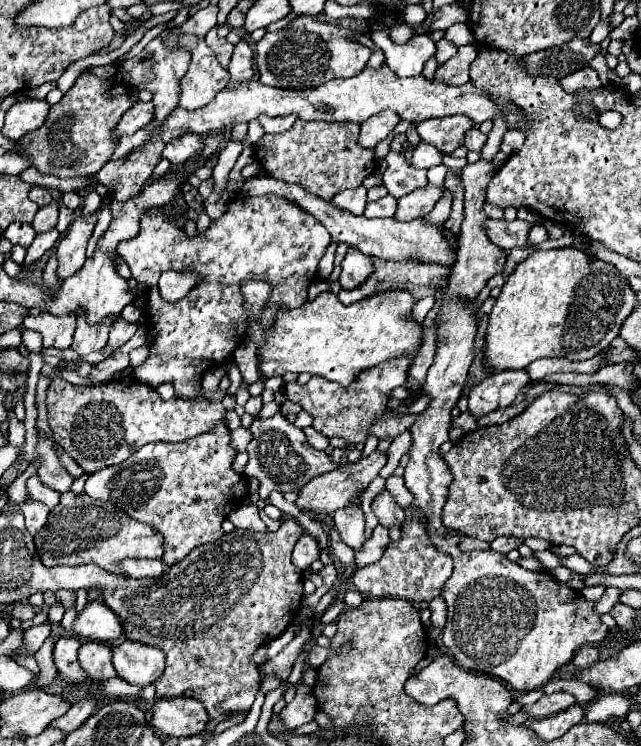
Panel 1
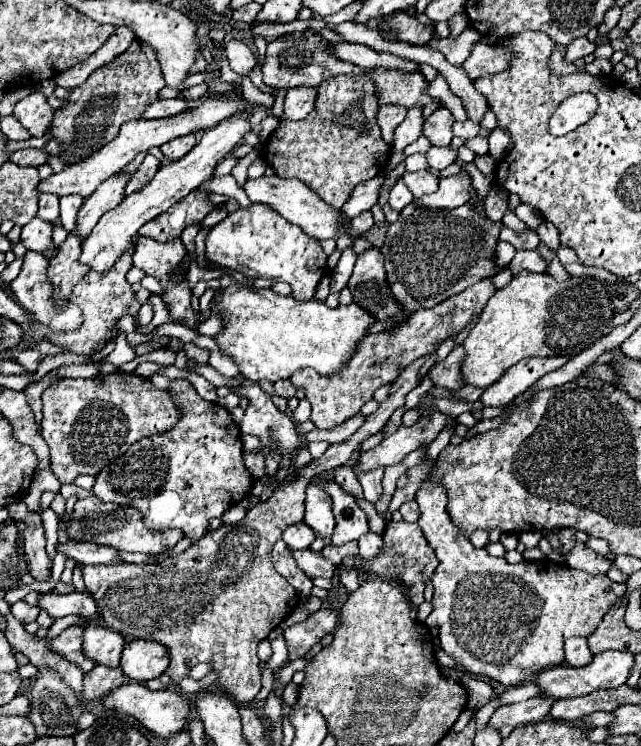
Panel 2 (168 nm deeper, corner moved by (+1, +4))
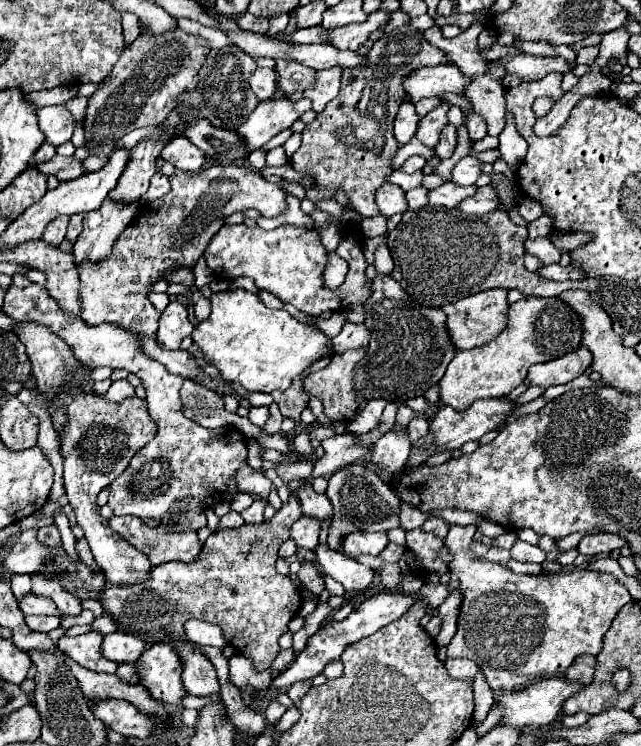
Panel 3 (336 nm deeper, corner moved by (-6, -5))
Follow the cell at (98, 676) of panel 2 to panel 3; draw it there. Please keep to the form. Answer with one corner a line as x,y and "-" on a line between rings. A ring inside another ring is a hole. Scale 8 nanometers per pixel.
119,665
117,667
117,673
115,673
123,683
129,683
129,685
135,685
139,683
137,679
137,673
135,673
135,665

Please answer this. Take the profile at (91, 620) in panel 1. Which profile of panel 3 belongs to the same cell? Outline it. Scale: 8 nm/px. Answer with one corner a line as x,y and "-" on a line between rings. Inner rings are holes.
33,593
25,595
21,601
19,601
19,607
25,615
57,615
57,617
63,617
63,613
57,609
57,605
47,599
47,597
37,597

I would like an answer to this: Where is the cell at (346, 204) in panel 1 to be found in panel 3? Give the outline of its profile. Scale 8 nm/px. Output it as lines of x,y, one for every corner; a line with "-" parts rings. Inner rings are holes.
383,183
383,187
377,189
375,203
377,203
379,213
385,215
385,217
391,217
395,213
405,213
407,211
405,193
401,191
399,185
393,185
393,183

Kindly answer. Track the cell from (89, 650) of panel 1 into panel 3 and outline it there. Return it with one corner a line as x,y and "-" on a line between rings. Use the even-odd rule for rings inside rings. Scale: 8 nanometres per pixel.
115,631
103,637
101,655
115,663
135,663
141,657
145,645
147,643
141,641
137,635

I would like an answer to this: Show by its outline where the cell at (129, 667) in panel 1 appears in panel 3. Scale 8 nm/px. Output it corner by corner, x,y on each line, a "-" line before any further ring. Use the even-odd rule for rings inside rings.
165,643
149,645
137,659
139,683
151,693
153,699
165,703
179,703
185,695
181,673
183,665
177,653

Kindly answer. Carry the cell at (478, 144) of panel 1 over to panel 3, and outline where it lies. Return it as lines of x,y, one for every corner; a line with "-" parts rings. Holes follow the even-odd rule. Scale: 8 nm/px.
471,113
471,117
467,119
467,129
469,129
469,137
473,141
477,139
483,139
487,135
487,129
485,129
485,121
481,119
481,115
477,113

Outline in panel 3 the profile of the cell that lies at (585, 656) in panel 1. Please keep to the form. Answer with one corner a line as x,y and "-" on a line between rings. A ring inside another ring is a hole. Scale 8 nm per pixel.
579,655
573,665
567,669
565,677
567,679
581,679
581,683
591,683
593,681
593,671
595,671
595,657
593,655

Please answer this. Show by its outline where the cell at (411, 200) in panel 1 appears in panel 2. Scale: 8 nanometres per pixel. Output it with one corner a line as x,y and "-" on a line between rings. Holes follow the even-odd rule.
462,172
460,176
450,176
440,180
438,192
424,196
416,202
422,208
430,208
430,210
450,210
468,204
470,200
472,200
472,178
466,172

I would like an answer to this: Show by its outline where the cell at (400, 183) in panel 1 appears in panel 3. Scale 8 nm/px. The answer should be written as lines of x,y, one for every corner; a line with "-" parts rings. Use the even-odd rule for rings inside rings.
447,181
435,189
429,189
429,205
431,207
447,207
453,209
461,199
475,193
475,187
459,187
453,181

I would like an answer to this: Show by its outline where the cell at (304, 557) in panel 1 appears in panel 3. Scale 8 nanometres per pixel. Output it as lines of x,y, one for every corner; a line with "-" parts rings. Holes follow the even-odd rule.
301,517
297,523
291,527
291,539
295,541
297,547
305,549
315,549
319,545
319,523
311,517

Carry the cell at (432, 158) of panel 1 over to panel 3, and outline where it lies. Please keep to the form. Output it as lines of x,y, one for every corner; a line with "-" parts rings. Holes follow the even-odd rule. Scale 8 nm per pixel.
467,155
463,157
451,171
451,177
453,177
453,183
457,185
475,185
481,169
479,169
479,159

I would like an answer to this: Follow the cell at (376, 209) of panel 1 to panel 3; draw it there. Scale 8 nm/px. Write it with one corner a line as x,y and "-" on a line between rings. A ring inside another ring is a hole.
417,187
417,189
409,191
407,193
407,203
409,203
409,209
421,209
423,205
427,205
427,189

